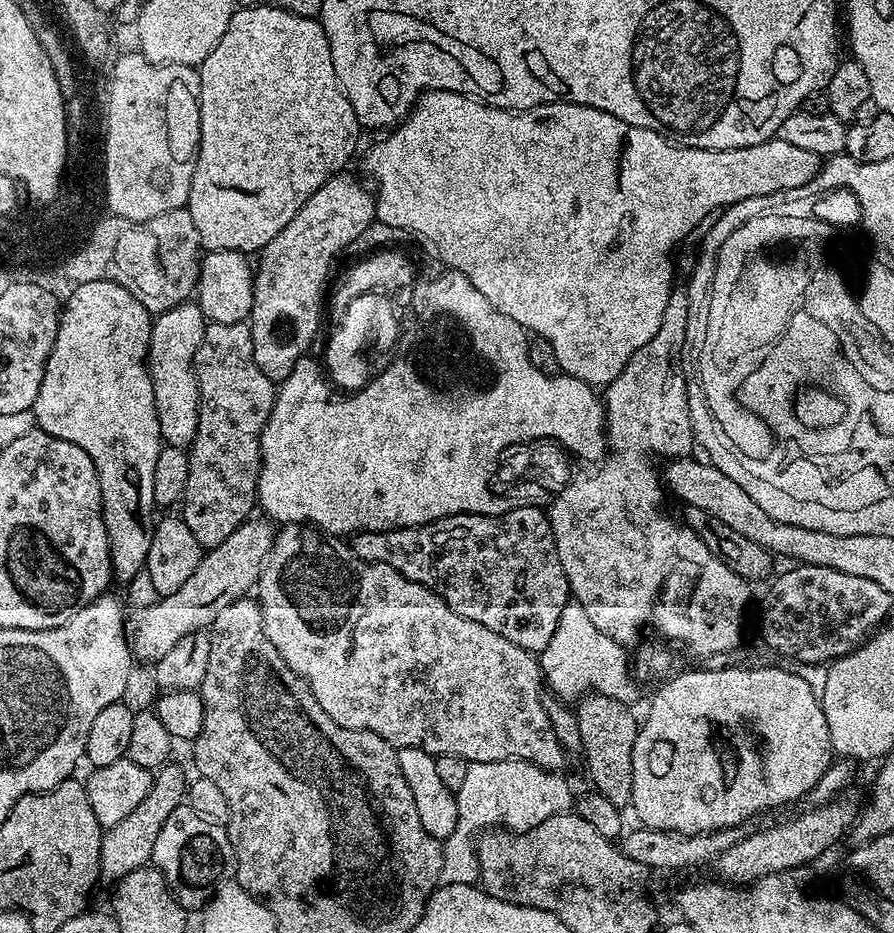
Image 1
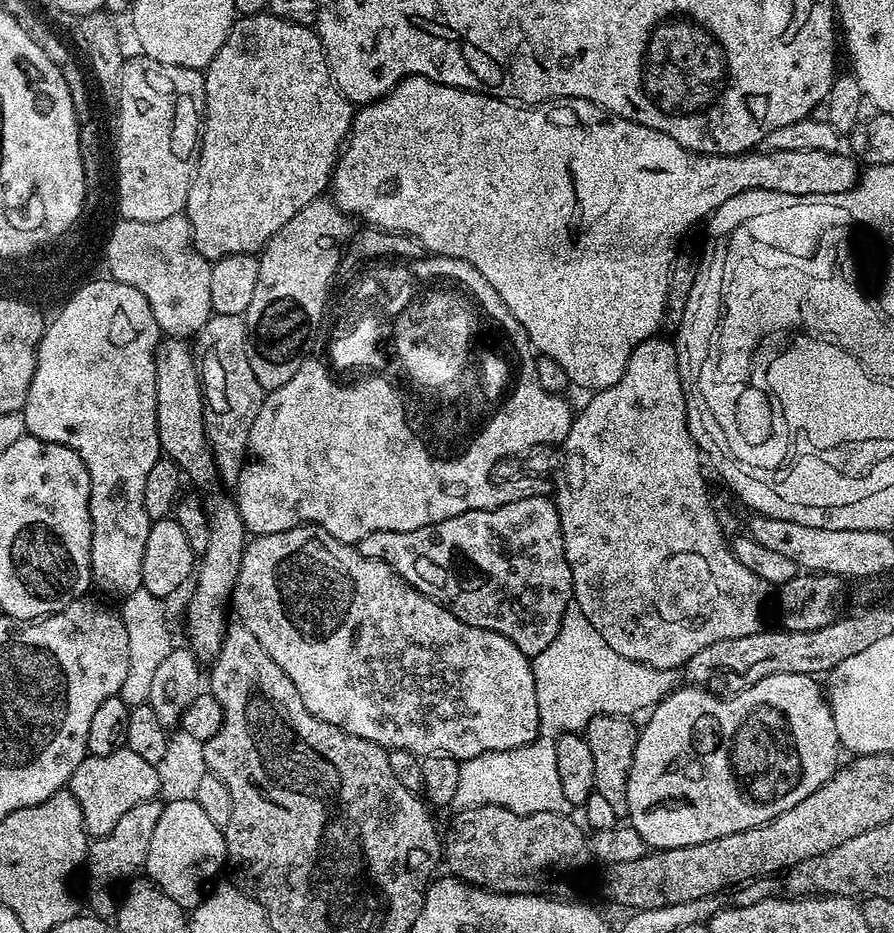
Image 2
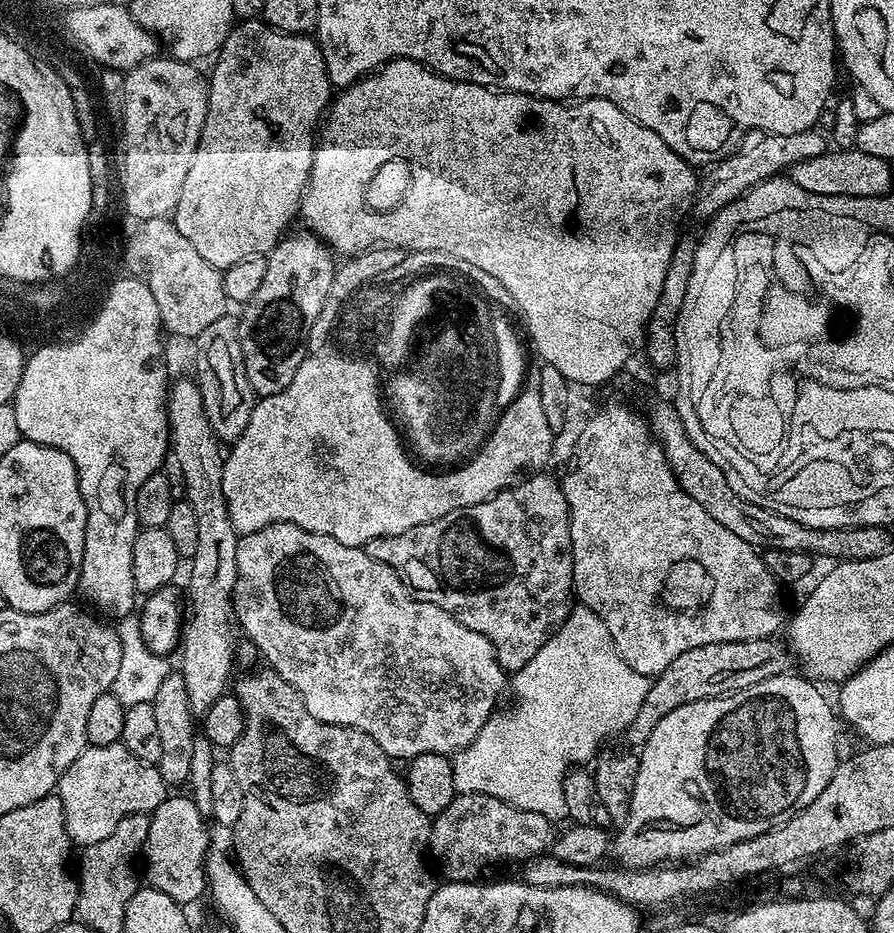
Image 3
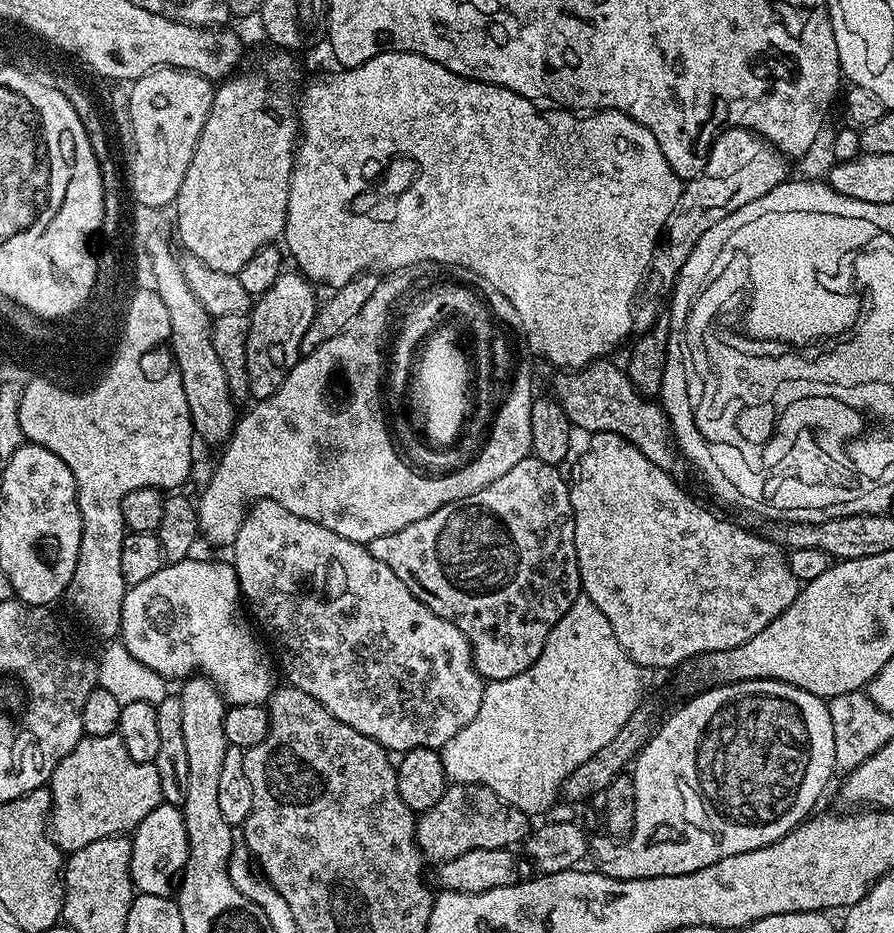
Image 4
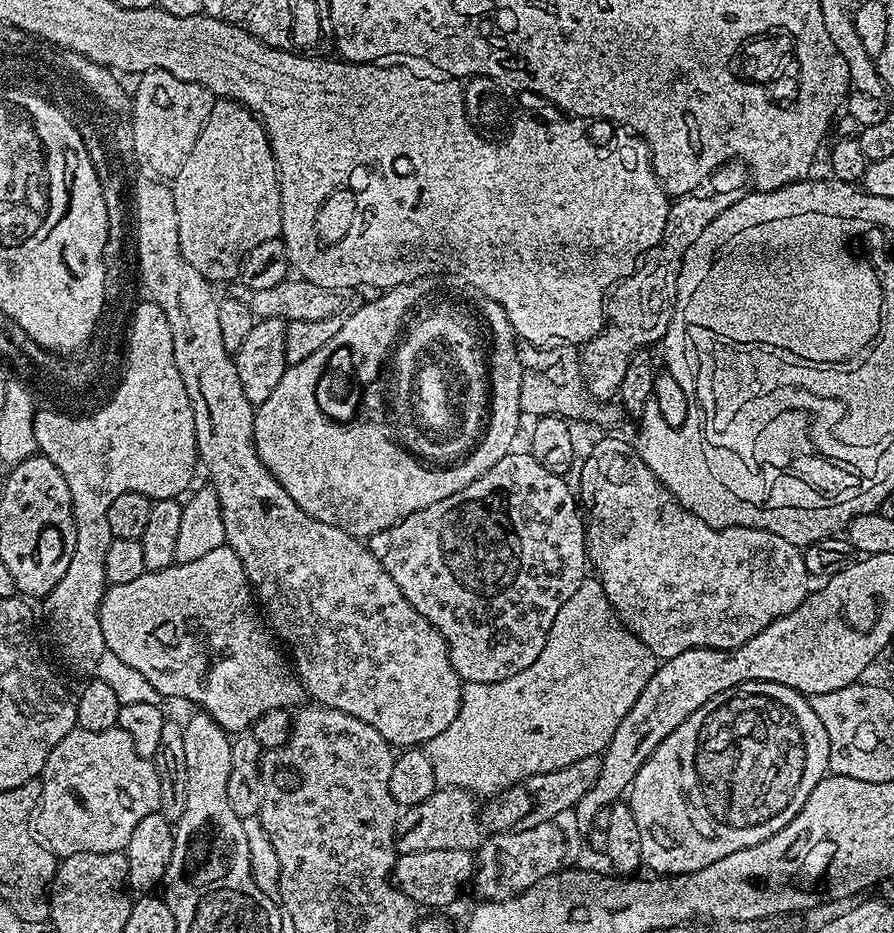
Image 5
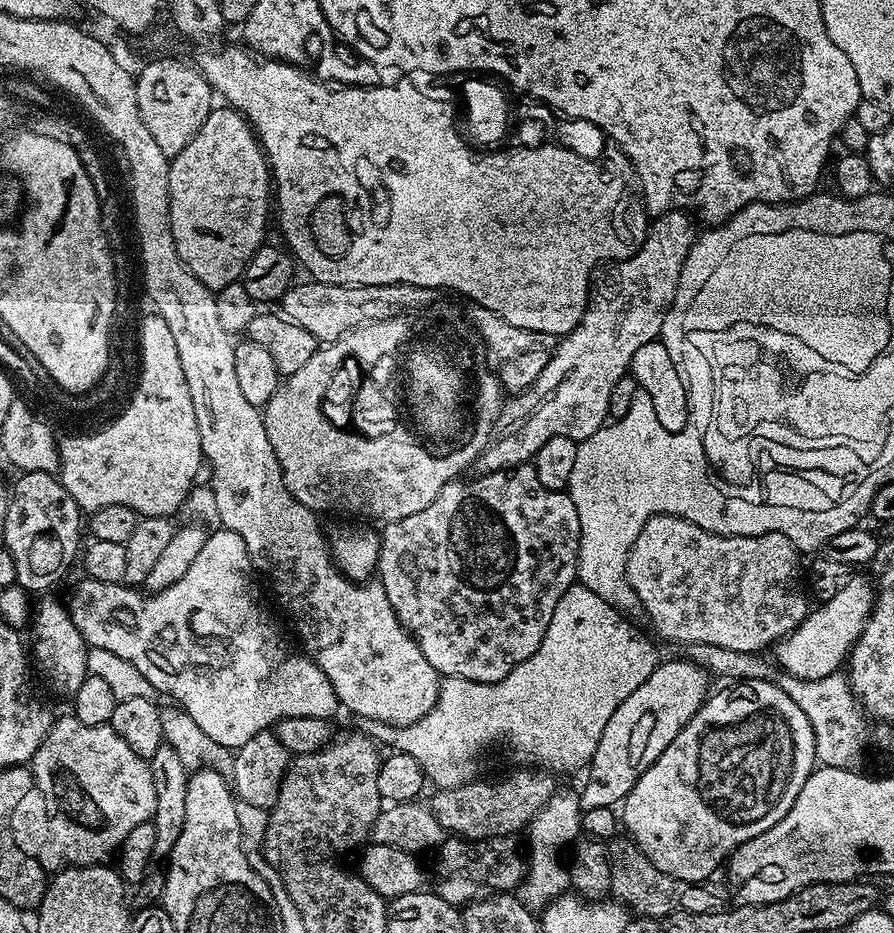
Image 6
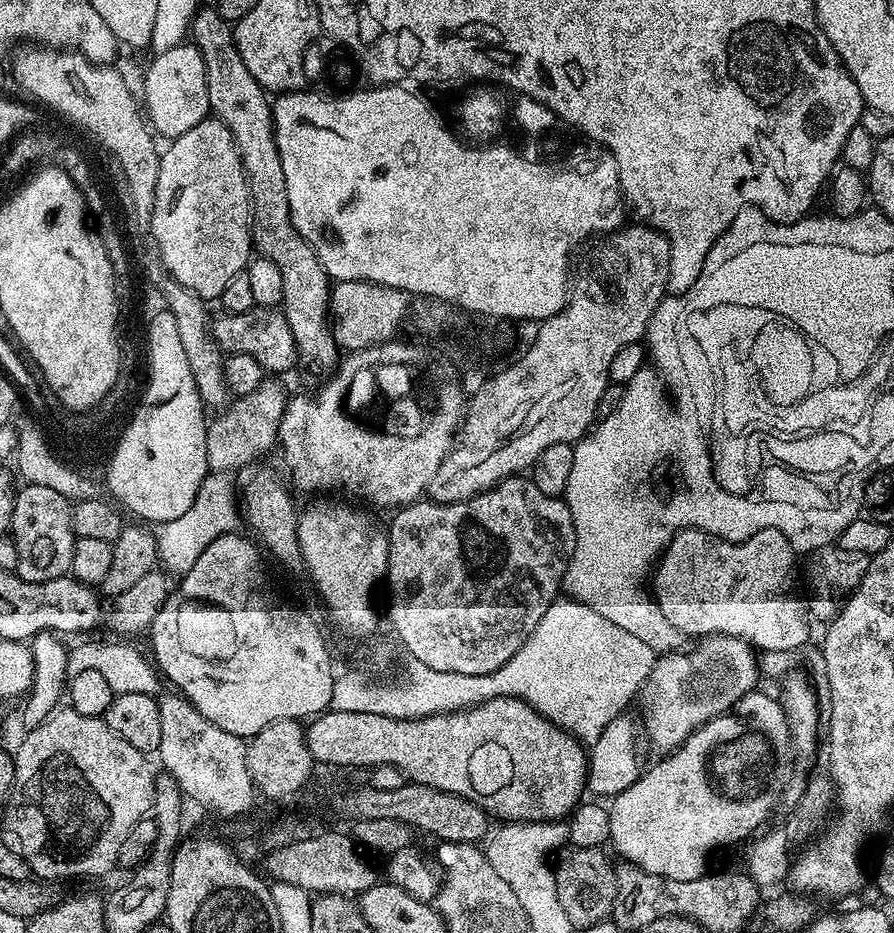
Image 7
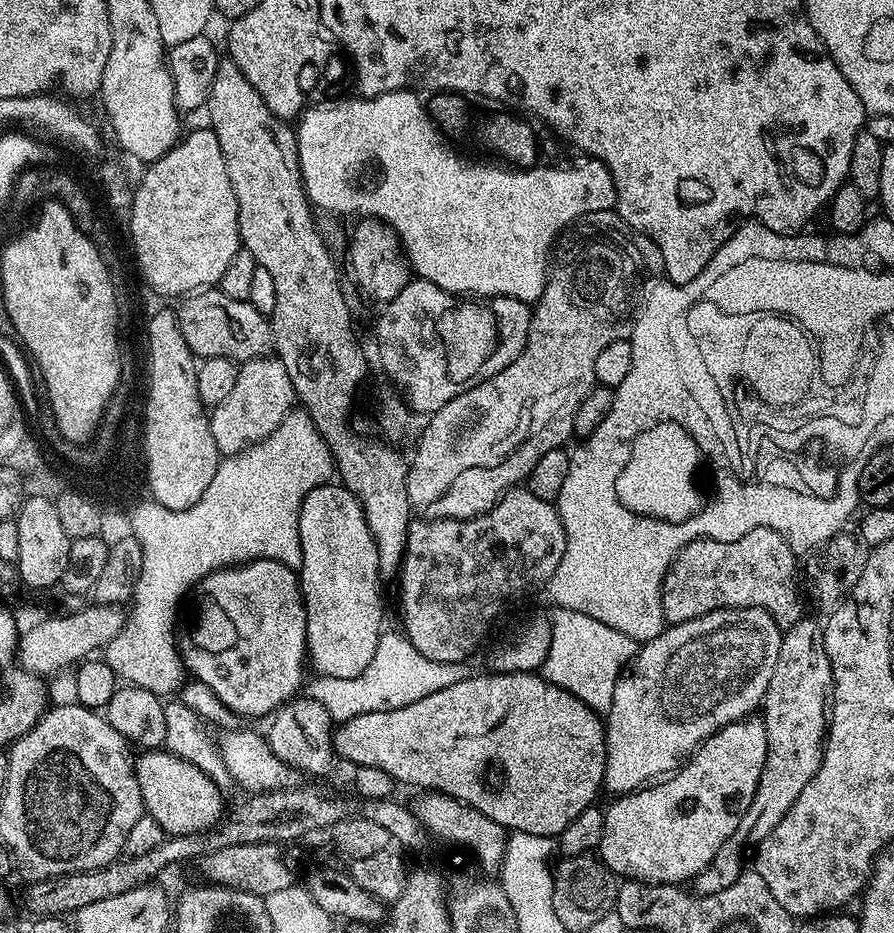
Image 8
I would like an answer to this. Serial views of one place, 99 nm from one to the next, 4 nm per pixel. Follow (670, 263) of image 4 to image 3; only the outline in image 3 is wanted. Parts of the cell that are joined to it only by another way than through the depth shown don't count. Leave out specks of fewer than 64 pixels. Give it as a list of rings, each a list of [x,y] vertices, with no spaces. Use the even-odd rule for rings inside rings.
[[[748,130],[743,133],[744,141],[740,144],[740,152],[728,156],[720,165],[717,163],[711,169],[708,177],[701,179],[694,201],[695,215],[711,218],[718,210],[722,210],[730,202],[734,202],[743,194],[749,192],[756,184],[787,173],[798,162],[806,162],[809,158],[818,158],[829,151],[830,140],[820,130],[799,132],[798,134],[774,134],[763,130]],[[717,167],[717,168],[716,168]],[[716,168],[716,169],[715,169]]]

